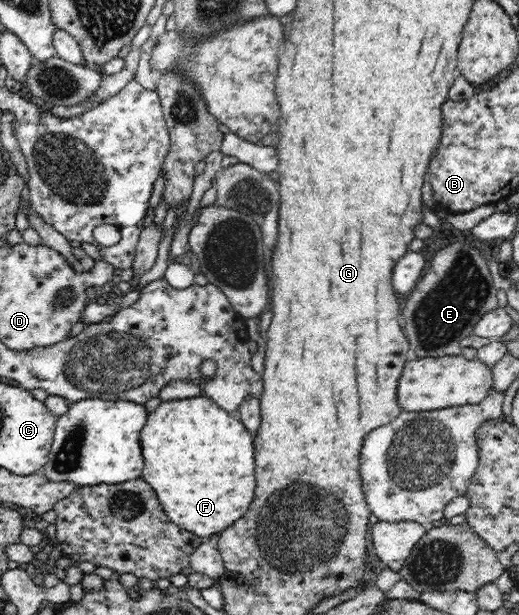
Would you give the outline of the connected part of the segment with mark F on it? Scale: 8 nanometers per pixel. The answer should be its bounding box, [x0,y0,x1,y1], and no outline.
[140,396,256,538]

